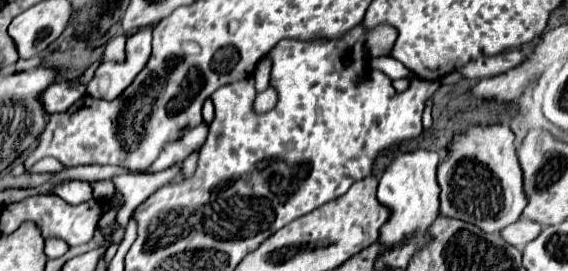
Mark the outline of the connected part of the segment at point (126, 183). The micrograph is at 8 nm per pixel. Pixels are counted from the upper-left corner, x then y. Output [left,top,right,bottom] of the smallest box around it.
[111,164,182,243]

